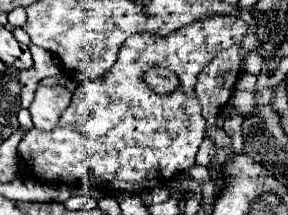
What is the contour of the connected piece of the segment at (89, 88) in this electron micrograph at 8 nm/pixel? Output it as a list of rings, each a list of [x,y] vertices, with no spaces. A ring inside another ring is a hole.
[[[208,17],[204,21],[196,21],[192,25],[186,25],[178,29],[176,33],[170,33],[168,37],[156,37],[150,33],[138,33],[126,39],[126,43],[120,47],[118,61],[112,69],[108,69],[102,77],[90,83],[82,83],[78,91],[72,97],[72,107],[62,113],[58,125],[42,133],[38,129],[30,129],[24,139],[18,145],[18,153],[26,165],[28,175],[34,175],[34,179],[44,183],[92,183],[94,189],[98,189],[104,195],[110,195],[112,191],[136,191],[142,187],[158,185],[170,181],[174,175],[188,171],[194,165],[194,157],[198,153],[198,147],[204,139],[204,117],[200,115],[200,101],[196,101],[196,75],[206,67],[220,51],[230,49],[232,45],[240,43],[240,39],[246,35],[246,23],[238,17]],[[150,67],[168,68],[180,79],[180,87],[170,95],[158,95],[148,89],[144,83],[144,73],[148,73]],[[148,113],[158,113],[158,119],[150,117]]]

